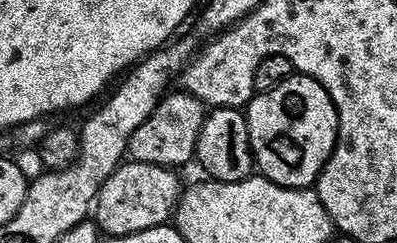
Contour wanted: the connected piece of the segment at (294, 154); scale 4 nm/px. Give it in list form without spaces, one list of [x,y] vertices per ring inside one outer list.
[[[295,73],[276,89],[255,94],[244,114],[257,170],[277,187],[313,188],[338,140],[338,114],[324,85]]]

